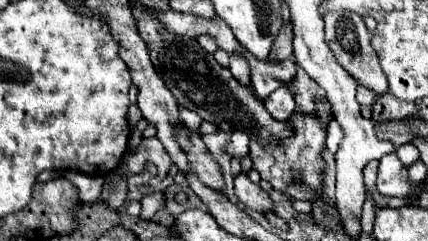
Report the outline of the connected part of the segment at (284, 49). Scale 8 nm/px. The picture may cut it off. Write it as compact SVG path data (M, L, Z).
M283 24L283 28L279 30L279 36L273 42L273 48L269 52L269 62L277 62L275 56L279 56L279 62L289 60L293 54L291 50L291 24Z

